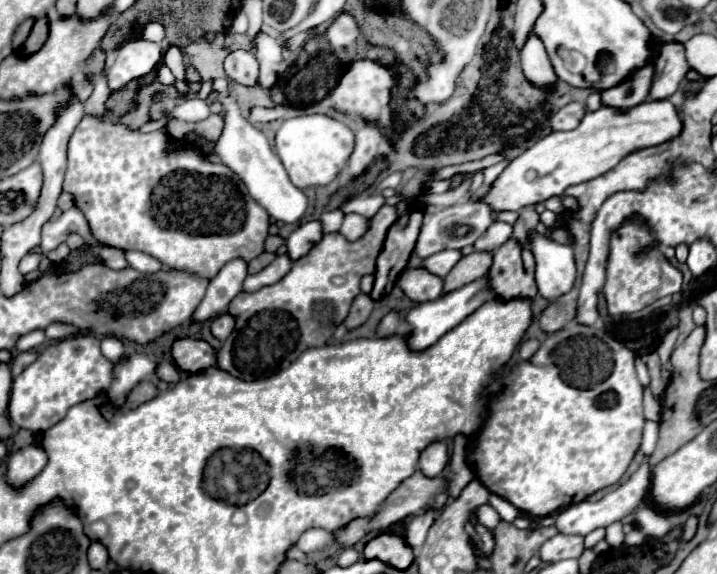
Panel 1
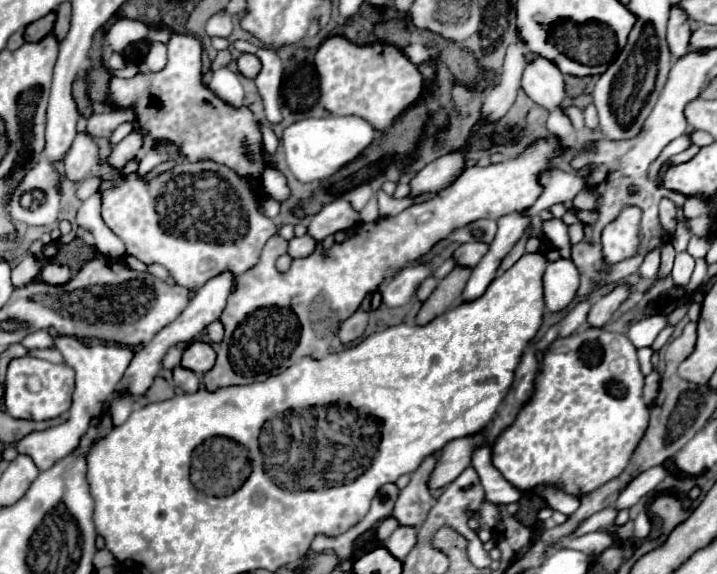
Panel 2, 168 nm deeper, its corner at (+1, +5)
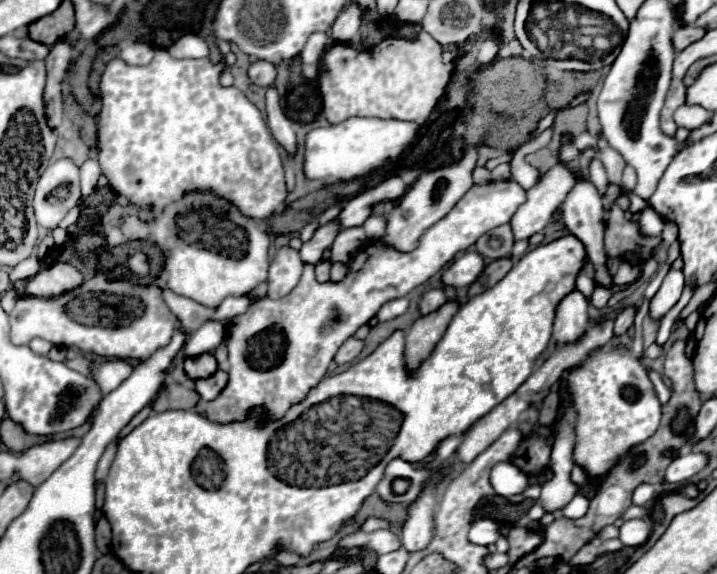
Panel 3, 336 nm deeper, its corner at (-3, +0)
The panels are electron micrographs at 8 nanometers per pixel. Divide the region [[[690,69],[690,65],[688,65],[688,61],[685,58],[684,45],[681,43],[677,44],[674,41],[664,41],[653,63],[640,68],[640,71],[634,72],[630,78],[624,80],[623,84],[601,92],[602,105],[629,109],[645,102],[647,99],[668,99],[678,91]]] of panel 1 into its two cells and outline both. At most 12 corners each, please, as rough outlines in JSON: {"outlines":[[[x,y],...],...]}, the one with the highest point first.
{"outlines":[[[663,42],[649,99],[678,91],[691,69],[684,45]],[[654,64],[601,92],[602,105],[629,109],[649,99]]]}

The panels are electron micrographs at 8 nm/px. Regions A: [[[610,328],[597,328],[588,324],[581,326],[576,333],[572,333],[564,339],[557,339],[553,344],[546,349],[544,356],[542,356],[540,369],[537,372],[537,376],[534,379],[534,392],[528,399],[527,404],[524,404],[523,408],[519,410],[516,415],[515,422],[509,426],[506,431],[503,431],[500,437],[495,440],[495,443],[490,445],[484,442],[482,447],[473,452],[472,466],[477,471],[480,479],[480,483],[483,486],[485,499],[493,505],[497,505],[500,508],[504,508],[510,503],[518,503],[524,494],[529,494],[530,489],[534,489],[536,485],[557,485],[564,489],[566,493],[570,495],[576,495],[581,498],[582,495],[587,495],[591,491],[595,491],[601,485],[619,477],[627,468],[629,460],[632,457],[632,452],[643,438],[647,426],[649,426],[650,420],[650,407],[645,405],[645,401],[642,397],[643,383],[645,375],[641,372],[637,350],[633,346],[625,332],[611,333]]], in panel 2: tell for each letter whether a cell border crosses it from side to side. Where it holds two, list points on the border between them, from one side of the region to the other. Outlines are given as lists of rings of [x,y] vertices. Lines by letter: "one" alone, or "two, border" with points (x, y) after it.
A: two, border (491, 445), (492, 464), (515, 486), (527, 493)

